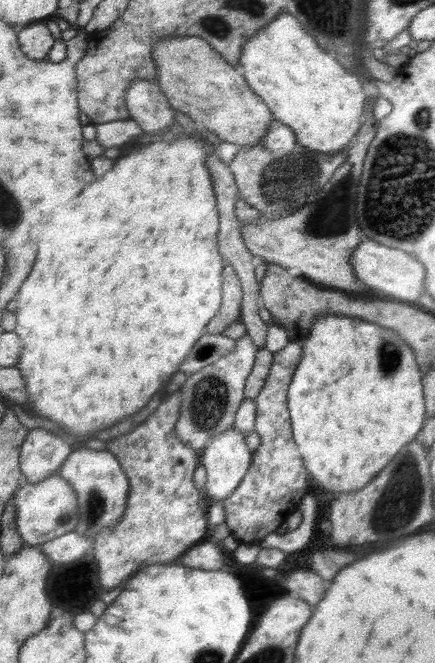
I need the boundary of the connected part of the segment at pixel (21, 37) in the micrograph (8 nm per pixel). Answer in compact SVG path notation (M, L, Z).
M32 24L32 26L26 26L17 34L17 41L21 51L28 58L41 61L46 59L57 40L54 39L46 25Z

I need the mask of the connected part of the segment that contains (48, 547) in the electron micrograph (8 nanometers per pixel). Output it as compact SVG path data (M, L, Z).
M72 531L40 545L41 551L56 566L74 562L87 553L93 540L84 534Z

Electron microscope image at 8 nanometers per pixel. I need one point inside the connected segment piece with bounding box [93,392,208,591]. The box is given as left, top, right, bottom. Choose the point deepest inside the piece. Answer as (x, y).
(162, 519)

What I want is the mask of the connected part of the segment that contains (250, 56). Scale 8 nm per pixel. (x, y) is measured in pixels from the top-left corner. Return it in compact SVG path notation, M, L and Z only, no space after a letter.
M278 14L274 20L258 29L244 44L239 54L238 69L247 85L257 94L273 113L275 120L289 126L297 141L308 150L320 154L340 154L354 139L362 124L364 106L369 89L356 74L344 69L340 62L321 49L311 34L302 28L302 23L292 14Z

